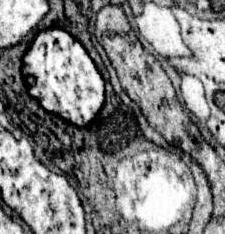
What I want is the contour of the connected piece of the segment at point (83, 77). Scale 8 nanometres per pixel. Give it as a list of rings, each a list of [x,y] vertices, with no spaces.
[[[47,28],[37,34],[23,58],[23,78],[29,94],[51,114],[75,126],[87,126],[101,112],[105,102],[105,80],[89,58],[87,50],[69,32]]]

